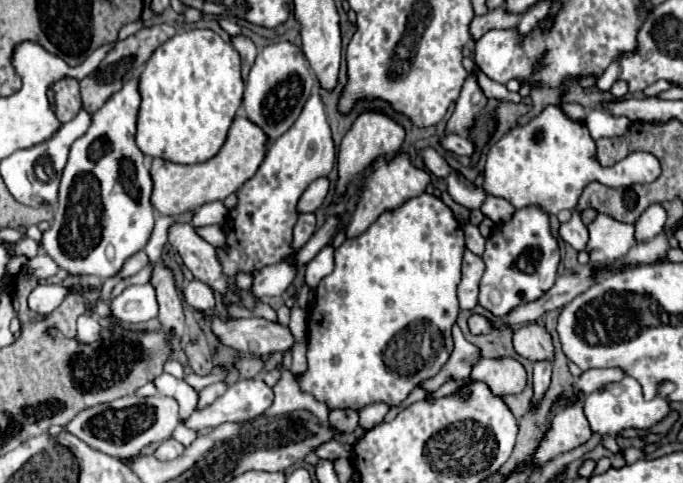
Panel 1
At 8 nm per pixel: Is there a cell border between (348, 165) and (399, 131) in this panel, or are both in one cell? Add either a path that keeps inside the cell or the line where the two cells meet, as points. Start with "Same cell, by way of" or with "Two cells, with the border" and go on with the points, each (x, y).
Same cell, by way of (362, 159), (375, 126)

